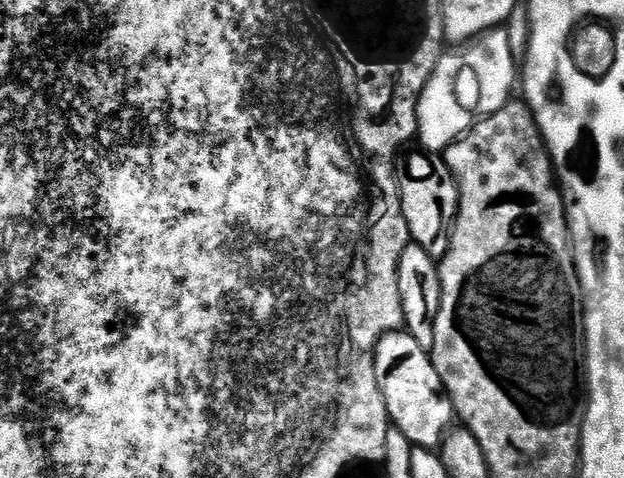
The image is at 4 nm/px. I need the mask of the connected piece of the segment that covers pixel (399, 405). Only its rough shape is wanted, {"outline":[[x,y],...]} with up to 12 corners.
{"outline":[[407,331],[373,354],[390,422],[436,450],[455,421],[433,358]]}

